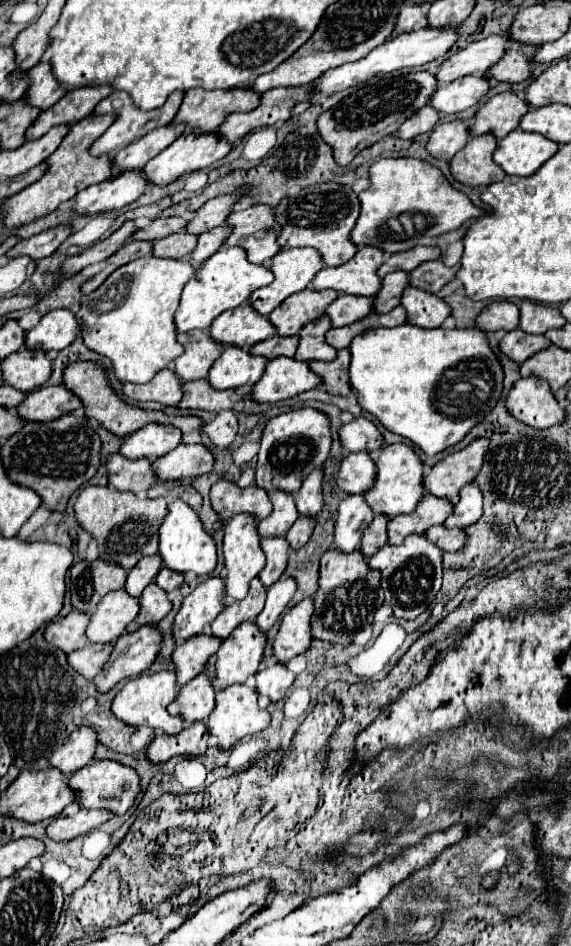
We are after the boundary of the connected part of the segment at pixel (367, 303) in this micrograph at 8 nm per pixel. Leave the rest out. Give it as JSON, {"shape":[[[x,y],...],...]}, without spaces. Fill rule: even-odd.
{"shape":[[[340,294],[328,308],[326,316],[334,328],[348,326],[372,312],[372,298],[366,296],[344,296]]]}

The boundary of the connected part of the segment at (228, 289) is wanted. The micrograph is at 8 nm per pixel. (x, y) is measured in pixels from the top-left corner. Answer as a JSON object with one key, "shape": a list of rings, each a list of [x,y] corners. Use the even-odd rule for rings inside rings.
{"shape":[[[222,246],[214,256],[210,256],[204,264],[198,266],[194,278],[190,278],[190,282],[184,286],[180,306],[174,314],[176,332],[188,332],[194,328],[200,328],[200,330],[210,328],[212,320],[218,314],[248,302],[254,290],[268,286],[272,280],[274,280],[274,274],[264,266],[248,262],[246,252],[242,248]]]}

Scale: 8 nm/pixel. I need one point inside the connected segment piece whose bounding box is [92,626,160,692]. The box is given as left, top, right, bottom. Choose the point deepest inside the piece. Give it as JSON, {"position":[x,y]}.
{"position":[133,653]}

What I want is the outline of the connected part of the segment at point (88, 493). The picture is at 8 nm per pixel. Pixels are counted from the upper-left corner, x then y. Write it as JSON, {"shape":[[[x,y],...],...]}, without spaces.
{"shape":[[[86,486],[76,498],[74,512],[80,528],[98,542],[100,560],[116,562],[124,570],[130,570],[140,558],[158,554],[158,526],[166,516],[164,498],[140,500],[132,492],[118,492],[108,486]]]}

